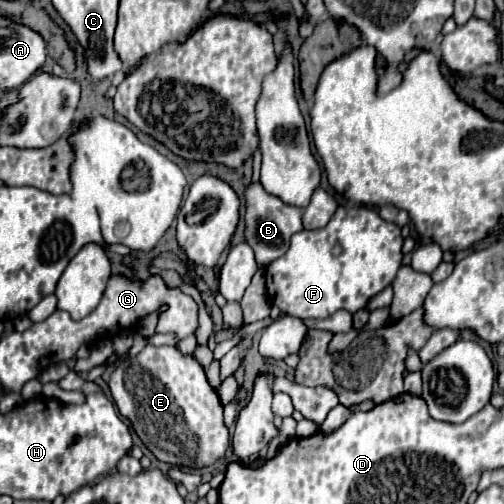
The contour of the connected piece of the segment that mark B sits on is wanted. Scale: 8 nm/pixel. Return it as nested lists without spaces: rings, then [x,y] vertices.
[[[260,184],[246,188],[246,242],[260,254],[286,254],[292,234],[304,230],[302,210],[284,204],[280,198],[268,194]]]

